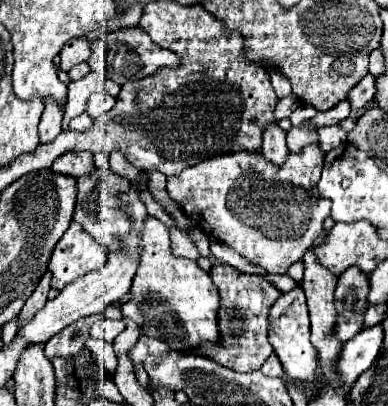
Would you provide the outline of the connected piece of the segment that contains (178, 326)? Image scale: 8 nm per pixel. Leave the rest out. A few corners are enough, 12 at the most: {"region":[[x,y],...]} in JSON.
{"region":[[148,216],[122,312],[172,350],[218,342],[218,290]]}

